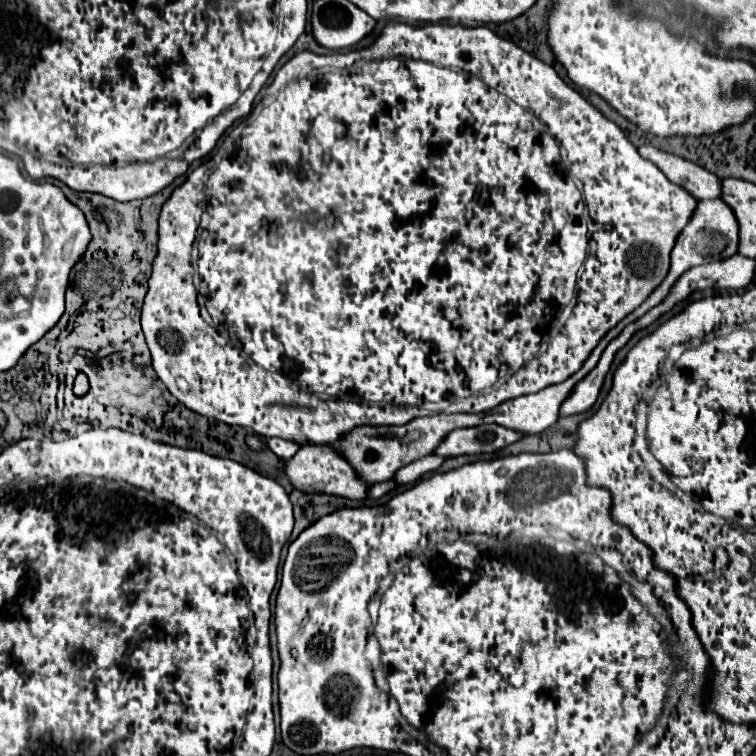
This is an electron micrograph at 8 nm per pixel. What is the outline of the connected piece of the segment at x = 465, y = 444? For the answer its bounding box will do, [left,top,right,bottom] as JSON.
[436,424,522,458]

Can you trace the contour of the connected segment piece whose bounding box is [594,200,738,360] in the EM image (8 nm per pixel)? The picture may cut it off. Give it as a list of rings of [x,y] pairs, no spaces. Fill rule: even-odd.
[[[702,200],[698,202],[698,208],[690,220],[690,224],[682,230],[674,250],[672,250],[672,266],[670,266],[670,272],[666,276],[666,280],[656,288],[654,294],[650,294],[650,298],[638,308],[634,310],[634,314],[626,316],[620,324],[616,324],[602,340],[600,344],[594,348],[598,350],[598,360],[604,352],[604,348],[610,344],[610,340],[614,340],[628,324],[632,324],[636,318],[644,316],[648,312],[648,308],[652,306],[658,306],[662,298],[666,298],[670,294],[670,288],[674,286],[674,280],[678,280],[678,276],[682,276],[686,270],[690,270],[692,266],[698,266],[698,264],[706,264],[706,262],[716,262],[716,260],[724,260],[728,256],[734,256],[738,252],[738,220],[734,216],[734,212],[730,210],[730,206],[724,202],[724,200]]]

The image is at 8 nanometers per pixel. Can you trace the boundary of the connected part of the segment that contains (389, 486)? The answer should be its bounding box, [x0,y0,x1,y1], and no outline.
[368,480,396,499]

